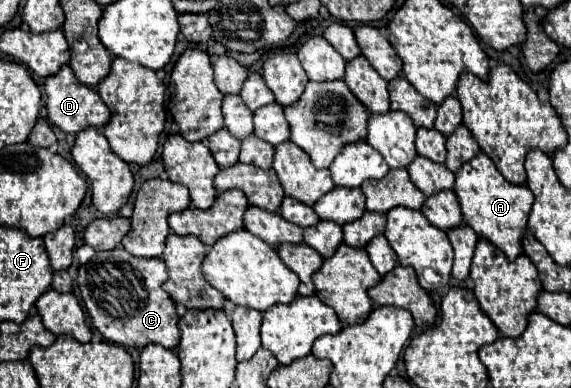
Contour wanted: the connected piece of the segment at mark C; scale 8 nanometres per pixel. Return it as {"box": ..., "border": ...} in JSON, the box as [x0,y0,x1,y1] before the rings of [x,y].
{"box":[77,247,181,349],"border":[[[117,247],[111,251],[99,251],[87,265],[81,265],[77,285],[91,323],[107,341],[139,349],[149,343],[175,349],[181,333],[175,303],[161,289],[167,277],[167,265],[161,259],[131,257],[123,247]]]}

